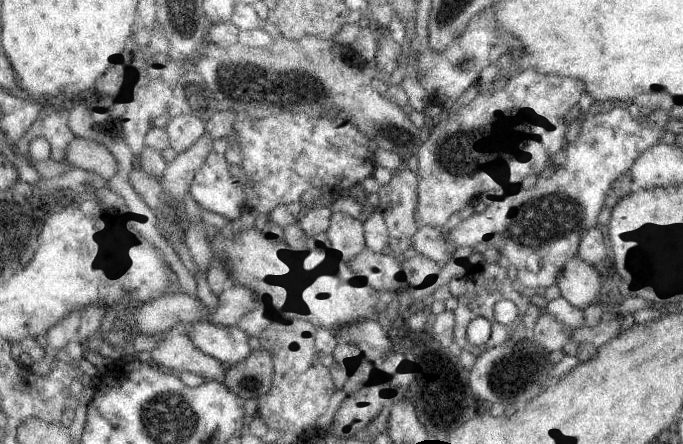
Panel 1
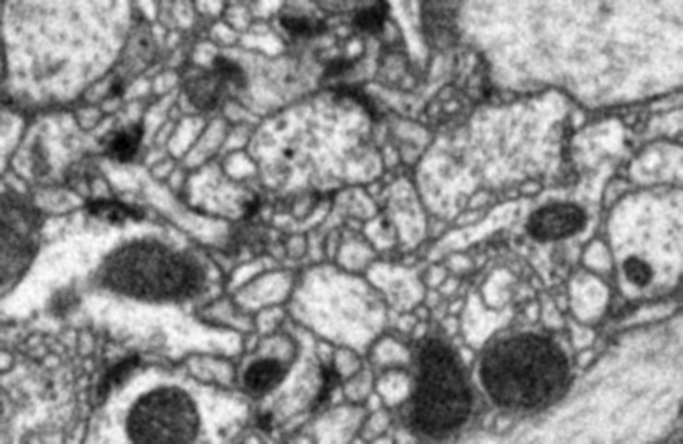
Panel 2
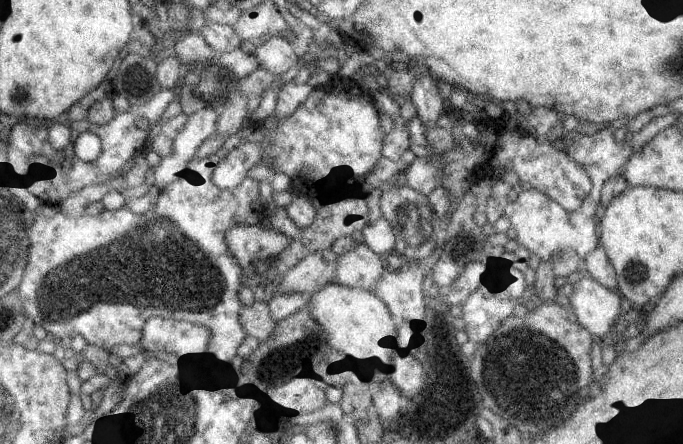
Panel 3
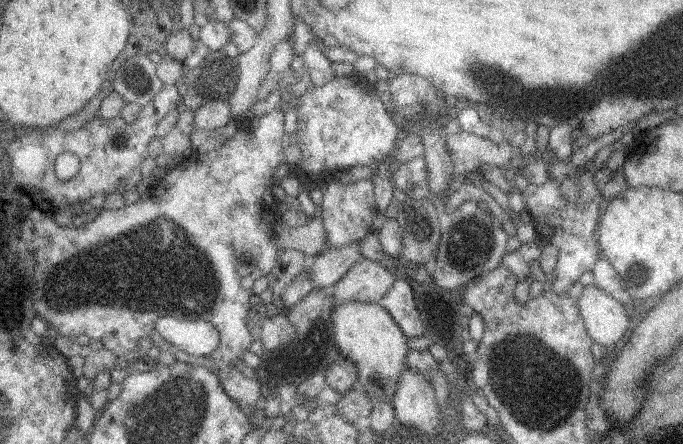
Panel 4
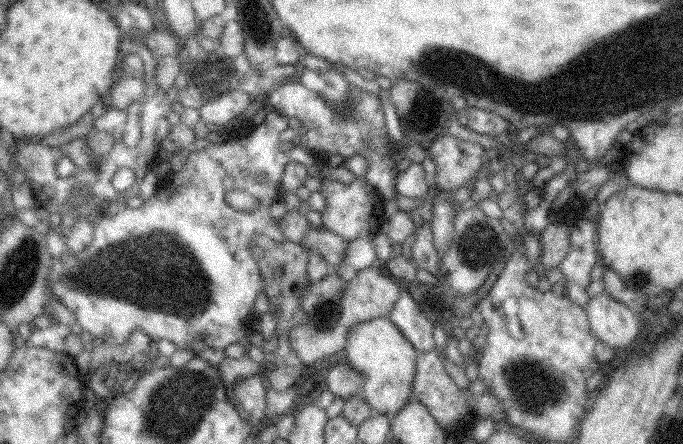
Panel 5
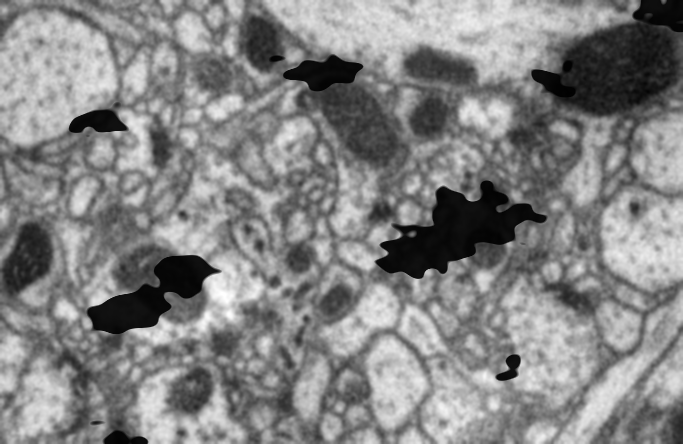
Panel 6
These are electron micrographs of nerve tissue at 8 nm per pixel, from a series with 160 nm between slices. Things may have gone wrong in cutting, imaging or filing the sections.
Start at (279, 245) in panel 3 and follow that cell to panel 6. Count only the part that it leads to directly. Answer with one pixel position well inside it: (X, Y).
(356, 254)

